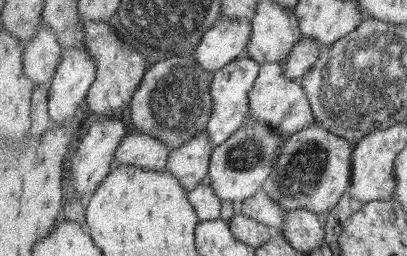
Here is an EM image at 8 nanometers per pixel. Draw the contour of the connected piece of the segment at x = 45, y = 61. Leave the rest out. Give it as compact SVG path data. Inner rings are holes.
M43 24L24 50L25 74L33 80L35 90L52 82L64 60L64 52L55 31Z

